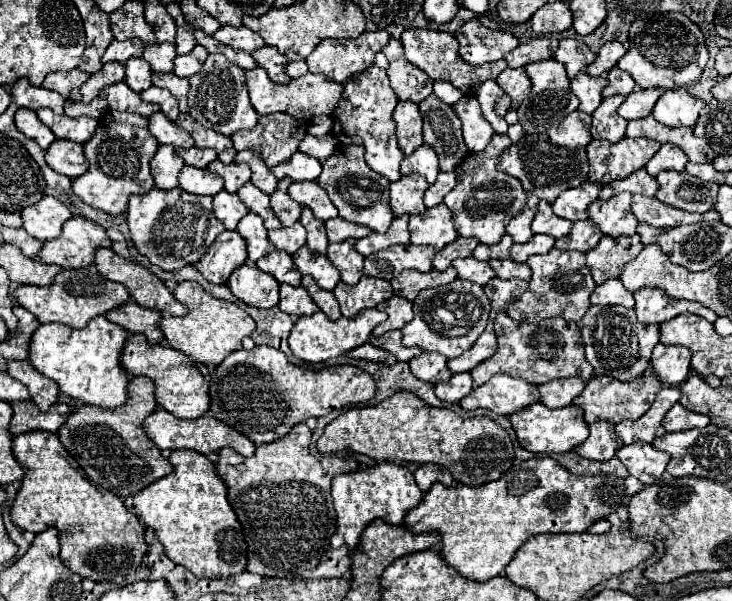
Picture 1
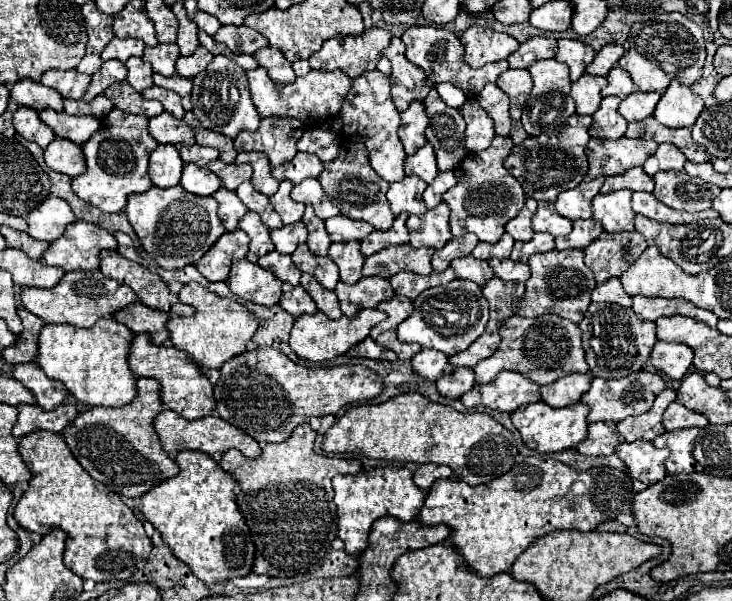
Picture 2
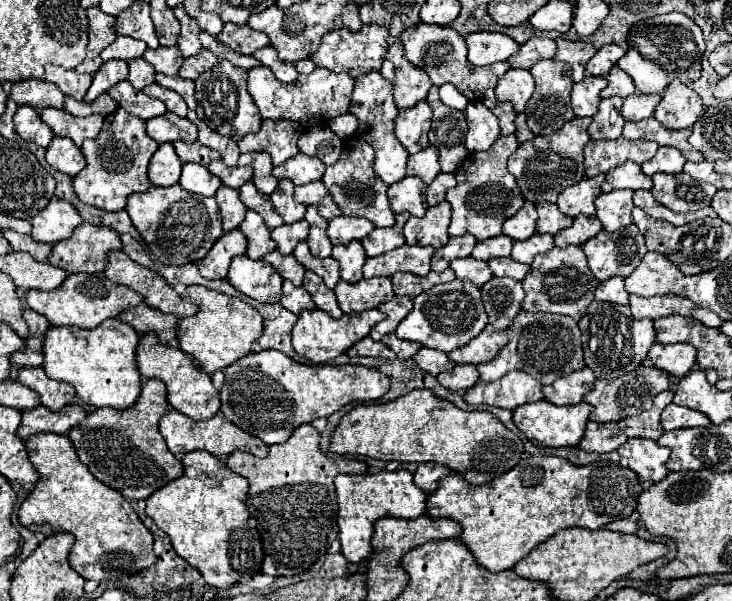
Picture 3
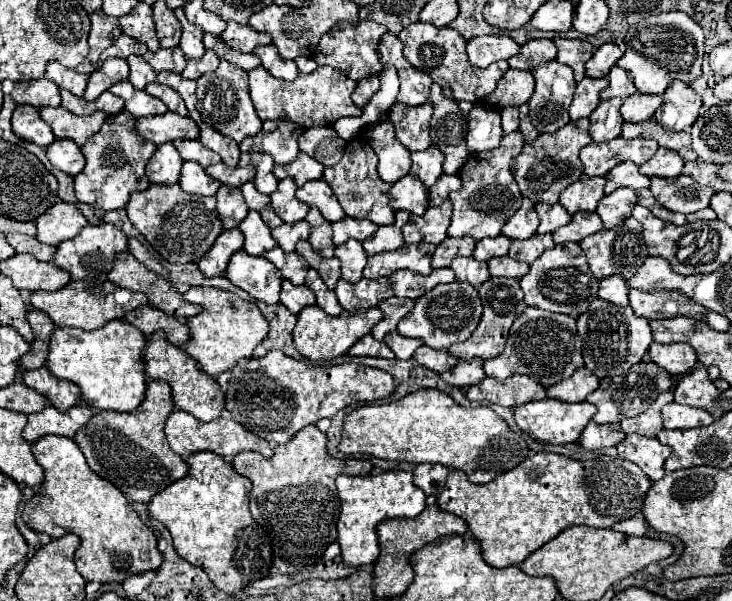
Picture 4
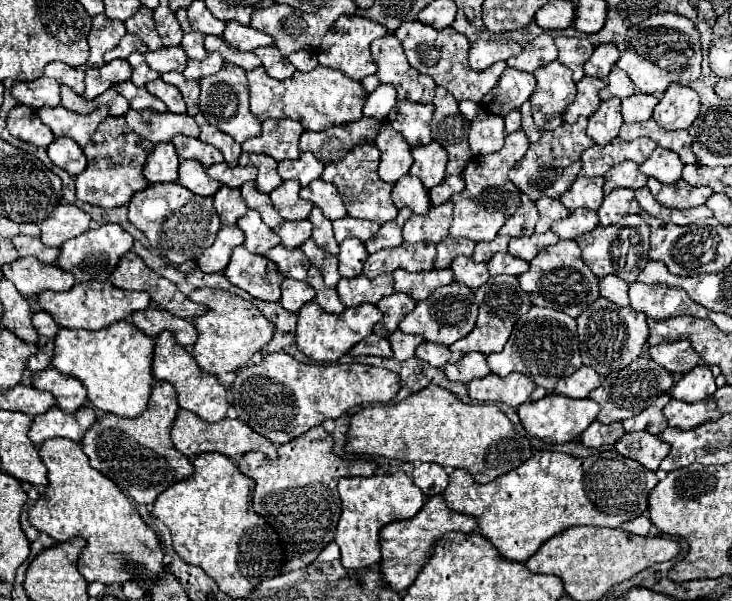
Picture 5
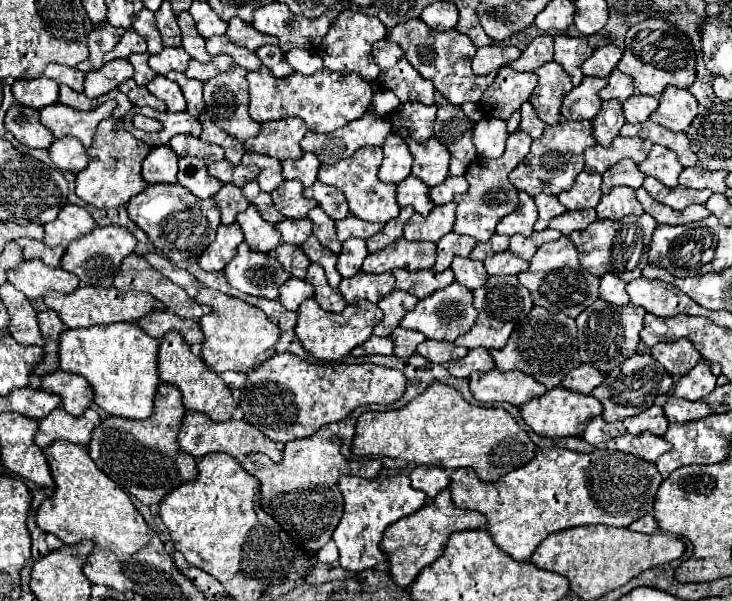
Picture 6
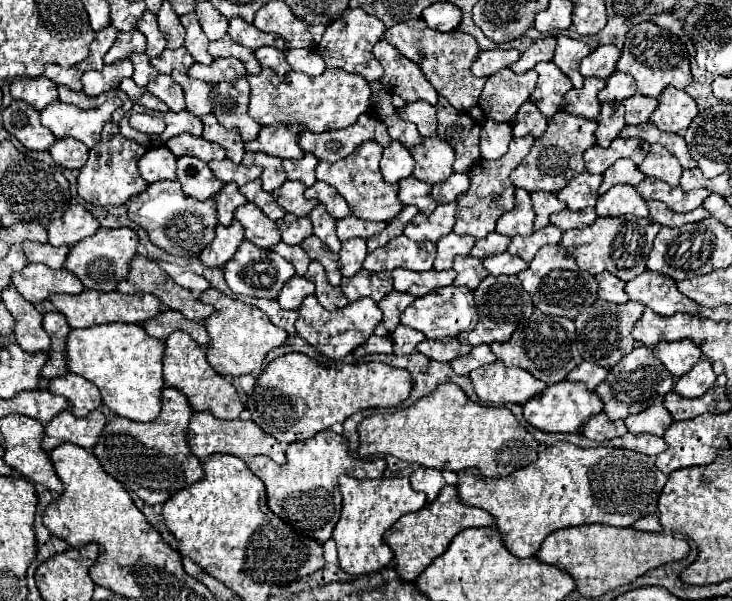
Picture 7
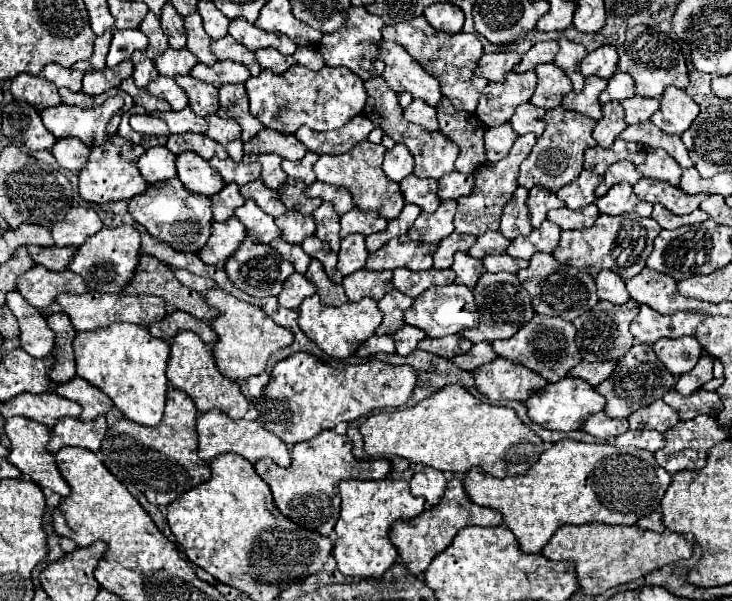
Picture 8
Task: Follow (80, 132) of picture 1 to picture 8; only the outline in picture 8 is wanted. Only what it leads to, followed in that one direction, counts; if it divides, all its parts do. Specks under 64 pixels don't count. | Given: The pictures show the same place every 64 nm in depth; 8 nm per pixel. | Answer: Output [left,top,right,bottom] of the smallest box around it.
[40,96,124,146]

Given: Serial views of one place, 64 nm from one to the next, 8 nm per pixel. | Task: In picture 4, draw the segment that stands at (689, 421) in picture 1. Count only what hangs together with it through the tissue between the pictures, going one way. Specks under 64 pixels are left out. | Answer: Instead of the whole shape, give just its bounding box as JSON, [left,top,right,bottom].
[662,404,714,430]

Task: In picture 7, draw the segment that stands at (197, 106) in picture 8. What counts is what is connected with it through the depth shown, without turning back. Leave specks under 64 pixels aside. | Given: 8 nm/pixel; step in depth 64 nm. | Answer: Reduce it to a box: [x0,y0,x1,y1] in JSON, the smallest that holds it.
[170,72,212,116]

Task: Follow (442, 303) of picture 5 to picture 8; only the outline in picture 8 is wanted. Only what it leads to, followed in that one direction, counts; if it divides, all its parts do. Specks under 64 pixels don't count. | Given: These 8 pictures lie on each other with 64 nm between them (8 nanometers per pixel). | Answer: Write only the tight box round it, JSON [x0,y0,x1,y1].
[404,284,478,338]

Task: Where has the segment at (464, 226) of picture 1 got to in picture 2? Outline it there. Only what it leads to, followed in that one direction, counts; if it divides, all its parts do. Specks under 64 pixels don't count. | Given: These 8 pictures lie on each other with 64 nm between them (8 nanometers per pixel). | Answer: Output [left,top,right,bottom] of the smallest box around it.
[444,136,524,244]

